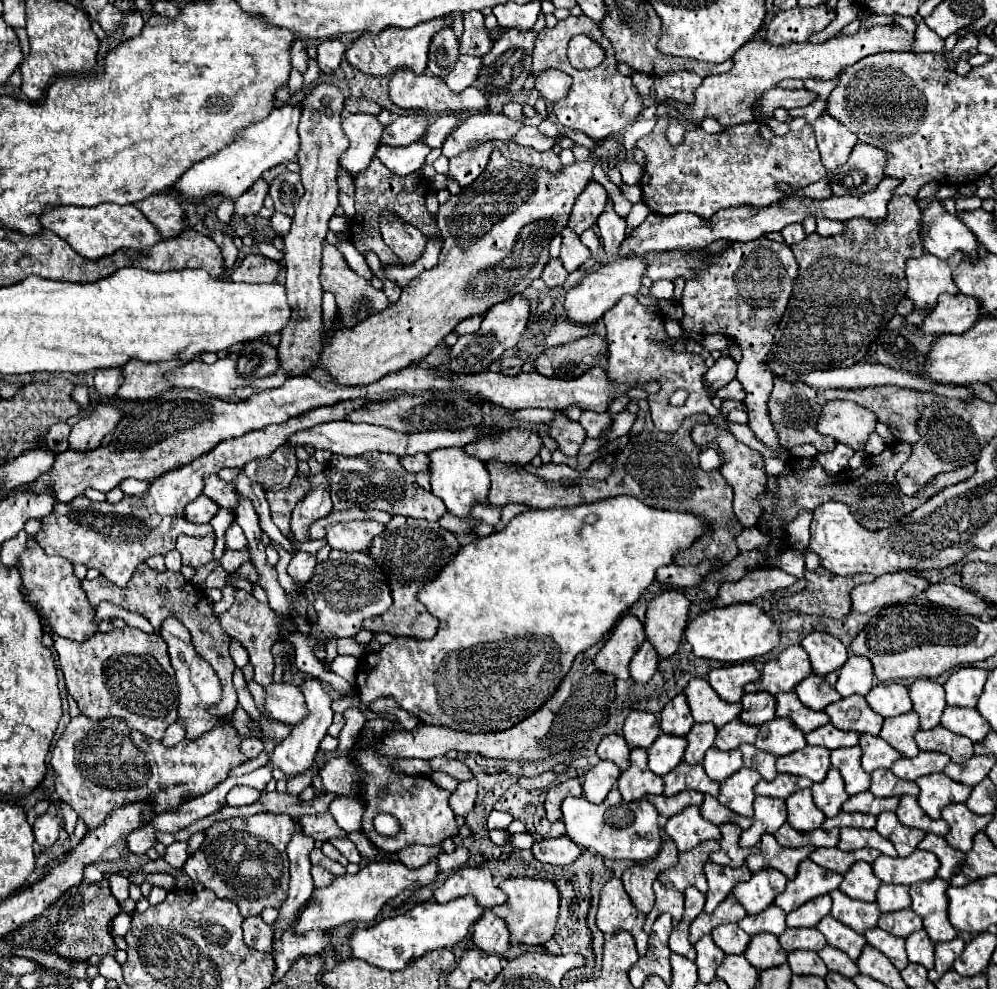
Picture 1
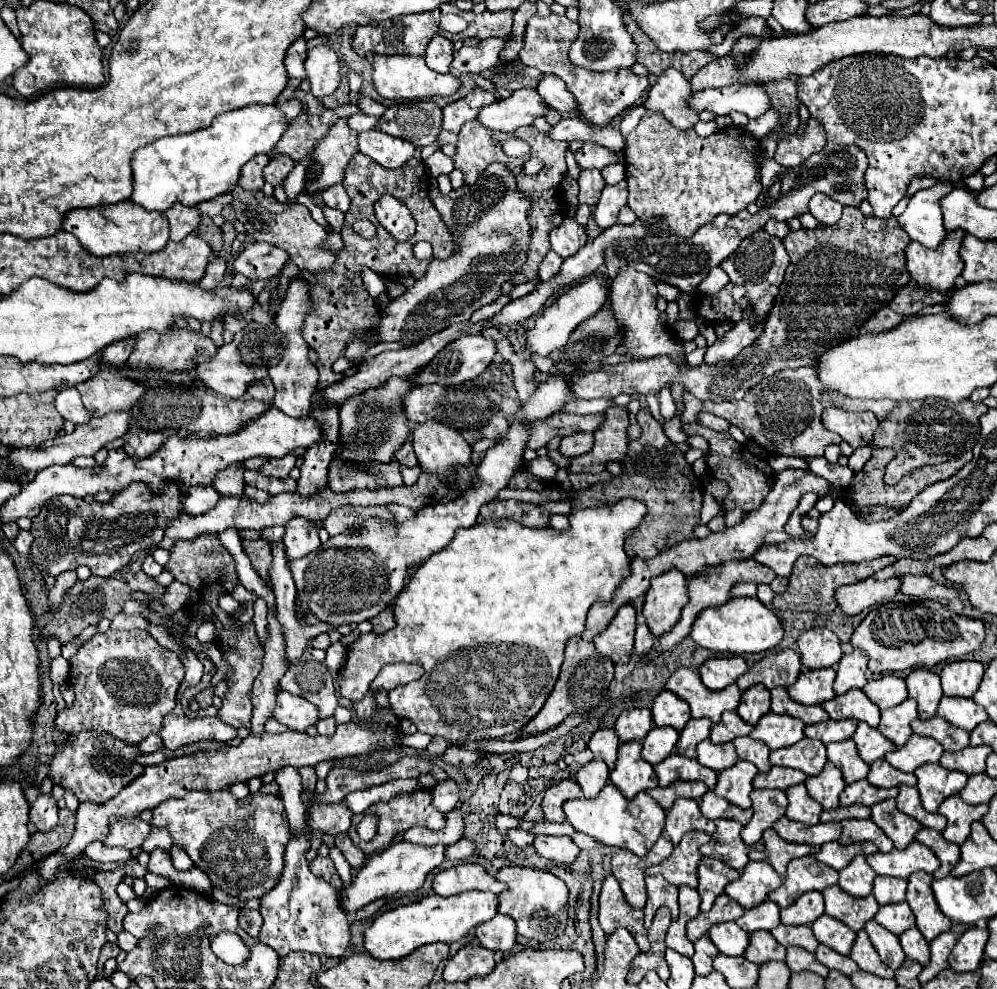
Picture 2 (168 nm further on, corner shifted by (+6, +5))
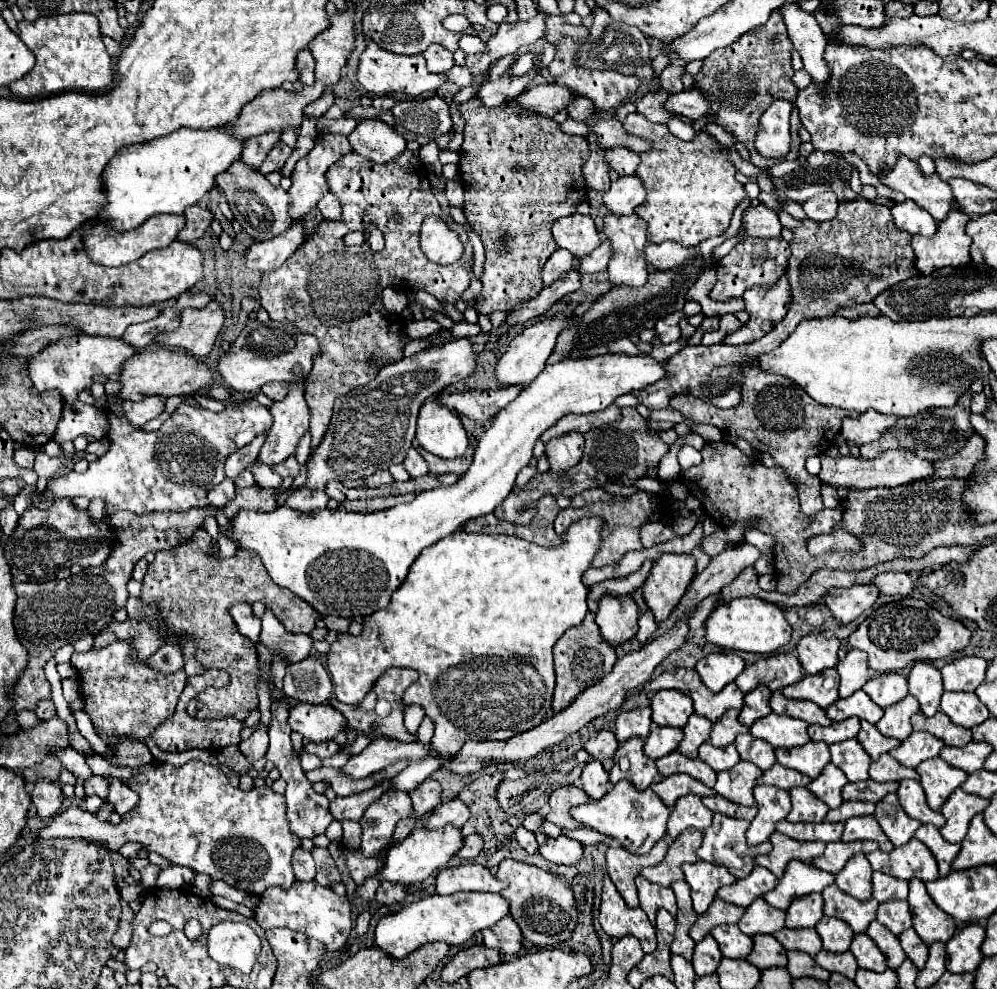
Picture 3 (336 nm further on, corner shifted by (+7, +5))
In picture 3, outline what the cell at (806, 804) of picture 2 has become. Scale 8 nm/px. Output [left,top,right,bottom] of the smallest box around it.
[787,788,827,822]

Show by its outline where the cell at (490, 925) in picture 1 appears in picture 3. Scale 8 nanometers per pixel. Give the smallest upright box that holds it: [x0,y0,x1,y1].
[483,916,521,954]

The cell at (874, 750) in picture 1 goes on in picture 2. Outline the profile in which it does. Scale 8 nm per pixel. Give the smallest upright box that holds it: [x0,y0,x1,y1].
[854,722,896,764]

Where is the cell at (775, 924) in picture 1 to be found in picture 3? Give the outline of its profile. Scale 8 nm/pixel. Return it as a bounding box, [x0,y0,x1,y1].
[739,898,785,936]

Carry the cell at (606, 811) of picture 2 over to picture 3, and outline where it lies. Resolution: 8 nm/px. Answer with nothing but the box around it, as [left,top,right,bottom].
[569,780,669,854]

